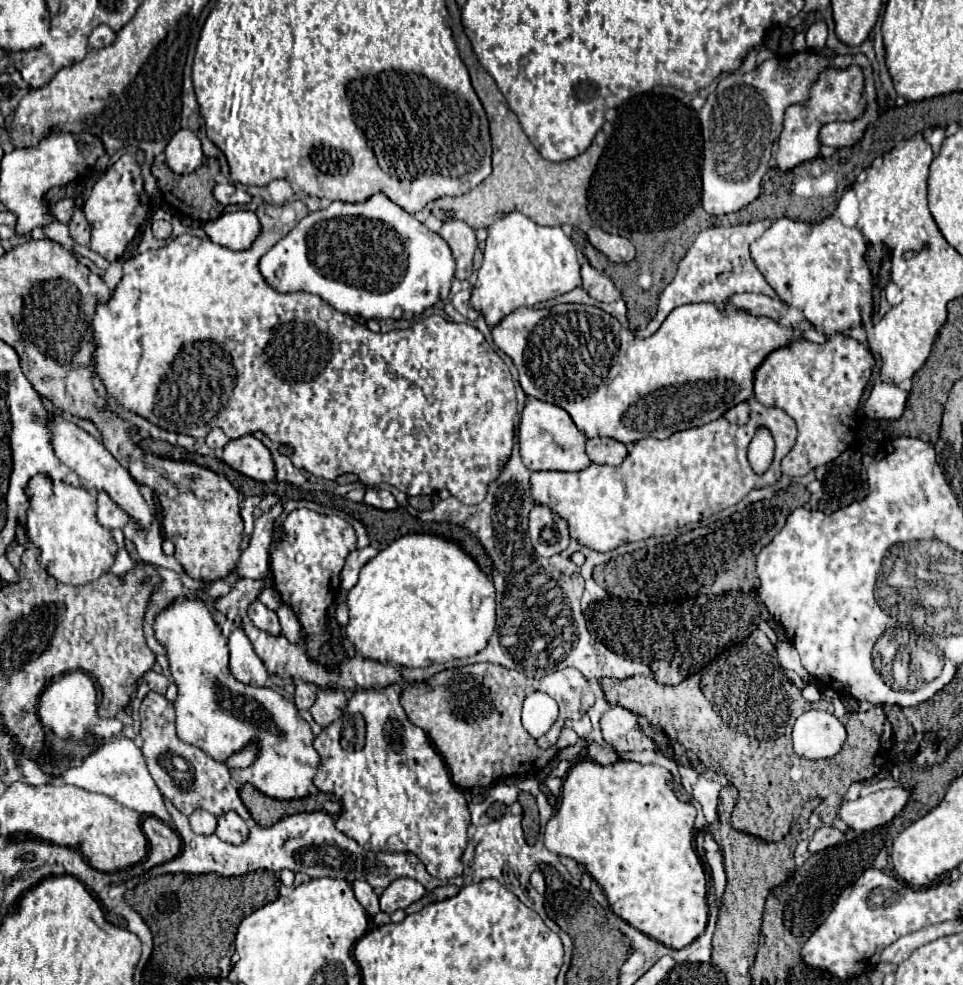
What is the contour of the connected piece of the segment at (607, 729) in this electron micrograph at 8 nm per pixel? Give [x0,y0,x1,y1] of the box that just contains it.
[601,706,653,752]

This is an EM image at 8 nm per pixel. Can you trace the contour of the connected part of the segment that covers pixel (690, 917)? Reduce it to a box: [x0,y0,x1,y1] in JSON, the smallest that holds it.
[545,760,709,948]

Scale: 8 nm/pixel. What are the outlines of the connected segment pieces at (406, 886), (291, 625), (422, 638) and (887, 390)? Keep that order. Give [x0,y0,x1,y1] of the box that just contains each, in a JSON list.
[[379,878,425,914],[277,604,301,644],[347,534,497,668],[865,382,909,420]]

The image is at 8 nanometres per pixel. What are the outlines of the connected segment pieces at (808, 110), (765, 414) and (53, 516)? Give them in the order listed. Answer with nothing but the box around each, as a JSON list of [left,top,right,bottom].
[[777,66,865,170],[531,400,797,552],[25,474,117,586]]

